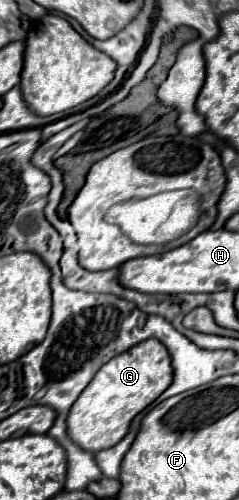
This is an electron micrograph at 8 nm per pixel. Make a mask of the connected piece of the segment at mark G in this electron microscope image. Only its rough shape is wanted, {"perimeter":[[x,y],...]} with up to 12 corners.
{"perimeter":[[158,339],[112,357],[68,415],[98,453],[172,383]]}

